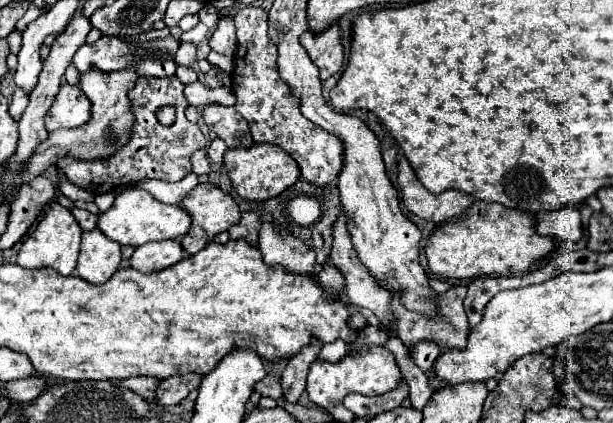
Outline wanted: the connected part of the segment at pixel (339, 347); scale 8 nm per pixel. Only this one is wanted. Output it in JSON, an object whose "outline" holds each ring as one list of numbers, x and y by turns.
{"outline":[[338,338,338,340,330,342,330,344,324,344,318,358,328,360,328,362,336,362,336,360,340,360,344,354,346,354,346,342]]}

